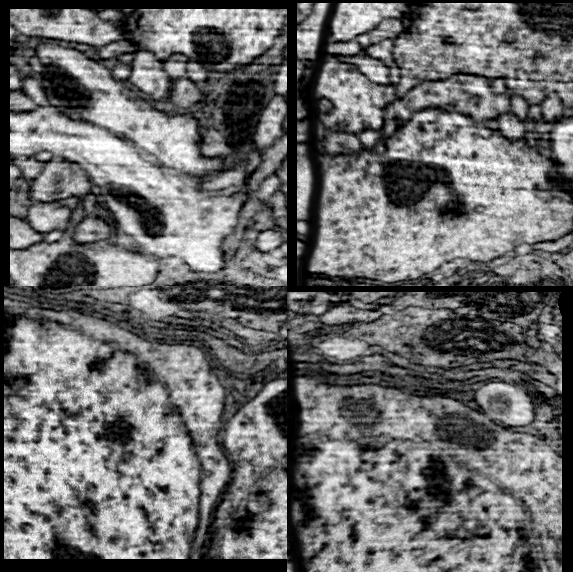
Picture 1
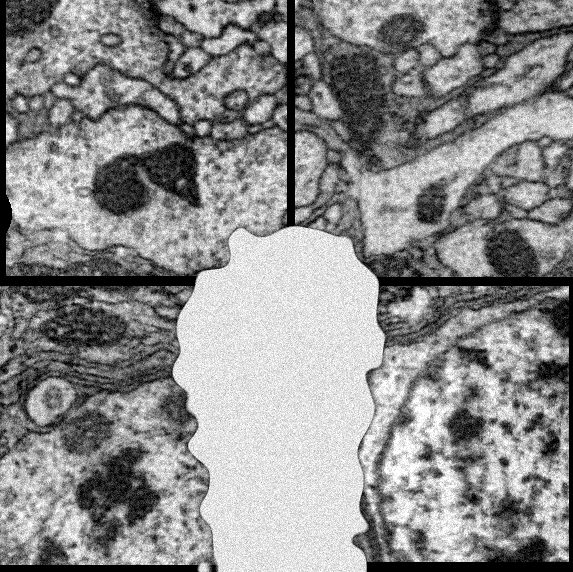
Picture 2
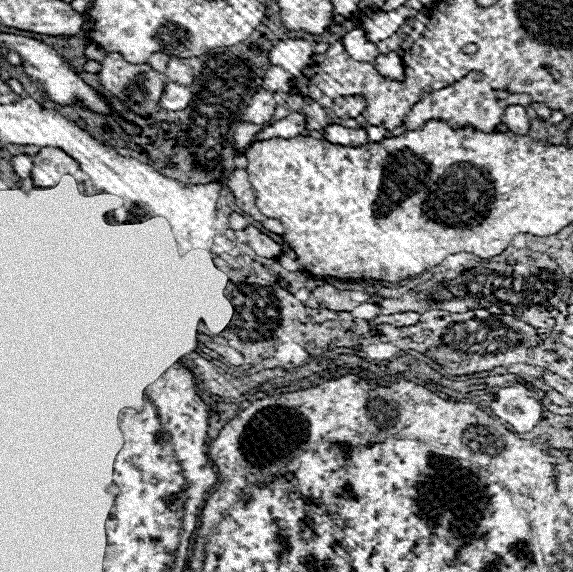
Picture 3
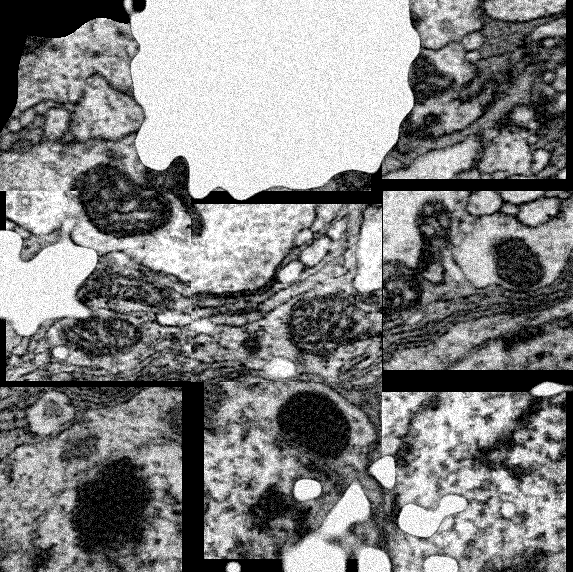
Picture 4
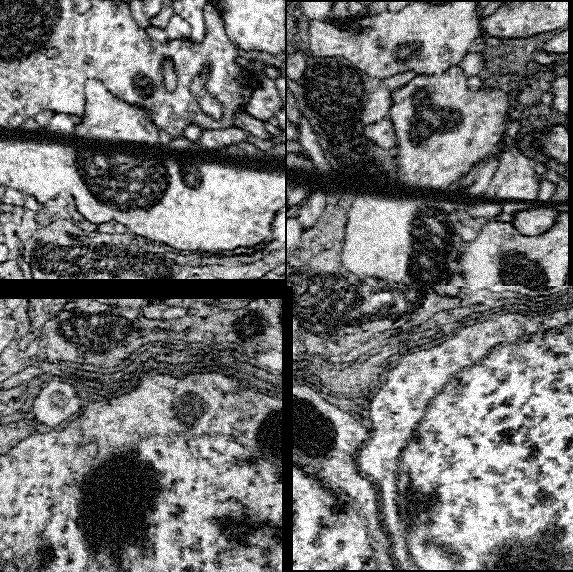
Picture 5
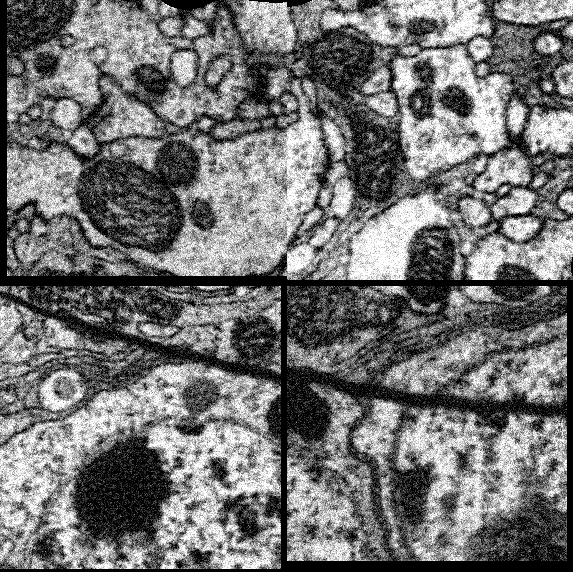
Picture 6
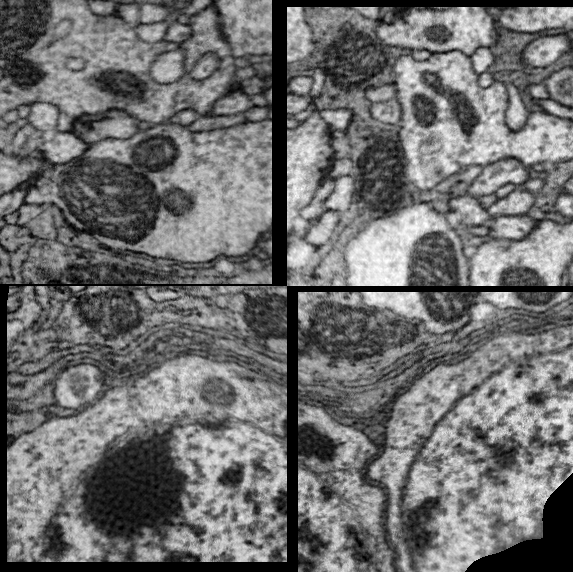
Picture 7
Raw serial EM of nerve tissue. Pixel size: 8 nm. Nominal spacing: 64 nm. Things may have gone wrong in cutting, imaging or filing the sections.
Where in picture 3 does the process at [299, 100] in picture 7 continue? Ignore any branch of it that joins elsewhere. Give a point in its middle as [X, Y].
[260, 109]

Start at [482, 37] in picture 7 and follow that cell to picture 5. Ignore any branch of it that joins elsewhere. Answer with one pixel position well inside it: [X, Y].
[434, 38]

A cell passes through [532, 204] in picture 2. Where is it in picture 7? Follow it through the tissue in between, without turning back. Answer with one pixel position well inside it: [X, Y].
[519, 203]

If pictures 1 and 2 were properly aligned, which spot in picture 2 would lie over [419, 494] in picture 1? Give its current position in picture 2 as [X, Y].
[134, 489]

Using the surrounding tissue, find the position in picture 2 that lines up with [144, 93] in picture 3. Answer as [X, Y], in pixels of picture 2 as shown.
[436, 85]

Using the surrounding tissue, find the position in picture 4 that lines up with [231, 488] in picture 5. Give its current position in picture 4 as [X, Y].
[256, 475]

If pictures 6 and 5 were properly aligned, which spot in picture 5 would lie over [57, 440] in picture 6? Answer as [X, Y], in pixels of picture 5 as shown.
[56, 451]

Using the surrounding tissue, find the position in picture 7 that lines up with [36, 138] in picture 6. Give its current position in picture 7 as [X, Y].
[12, 139]

